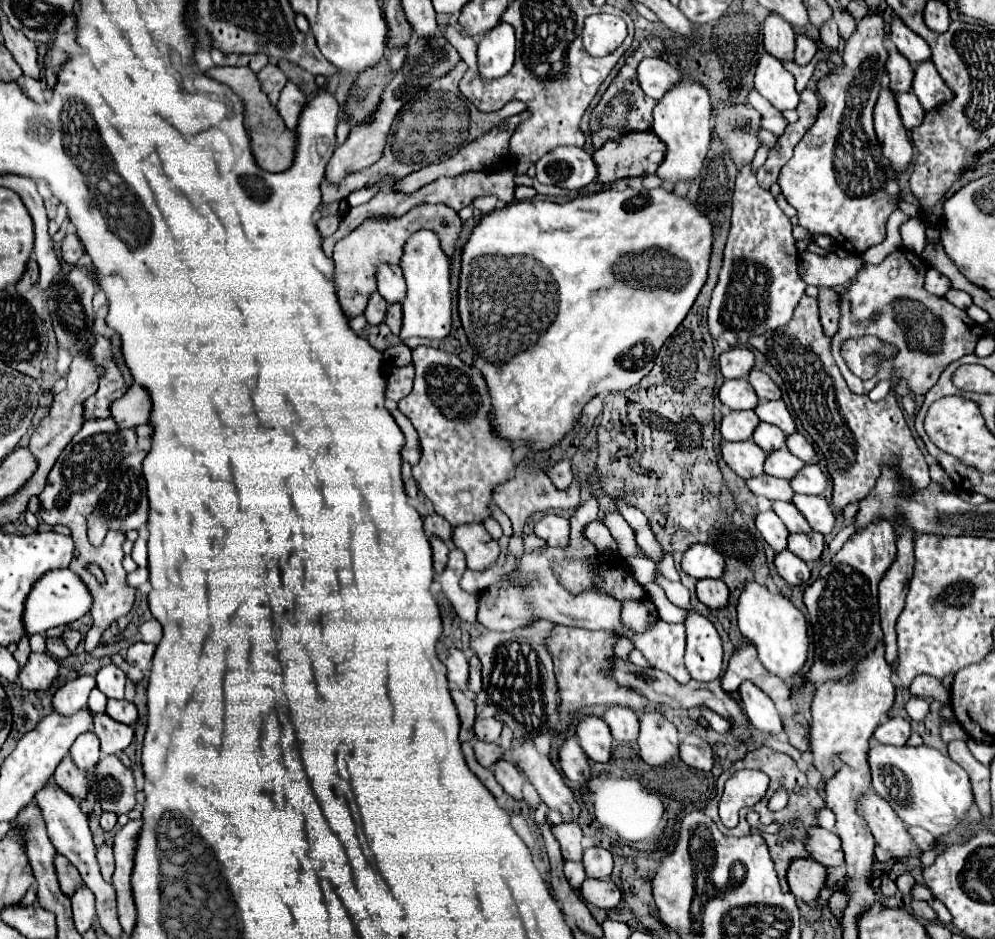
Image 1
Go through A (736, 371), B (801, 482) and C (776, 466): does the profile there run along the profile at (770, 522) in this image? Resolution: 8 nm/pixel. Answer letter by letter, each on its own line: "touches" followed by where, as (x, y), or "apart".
A: apart
B: apart
C: apart

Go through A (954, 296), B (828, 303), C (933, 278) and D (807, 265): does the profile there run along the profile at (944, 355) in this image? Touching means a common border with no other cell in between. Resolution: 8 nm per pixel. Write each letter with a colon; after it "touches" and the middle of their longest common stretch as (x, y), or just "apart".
A: touches (953, 304)
B: touches (840, 316)
C: touches (926, 288)
D: touches (857, 272)

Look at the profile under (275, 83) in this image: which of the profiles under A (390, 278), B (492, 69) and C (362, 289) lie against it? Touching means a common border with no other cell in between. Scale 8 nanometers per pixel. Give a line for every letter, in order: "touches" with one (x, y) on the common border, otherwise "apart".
A: apart
B: apart
C: apart

